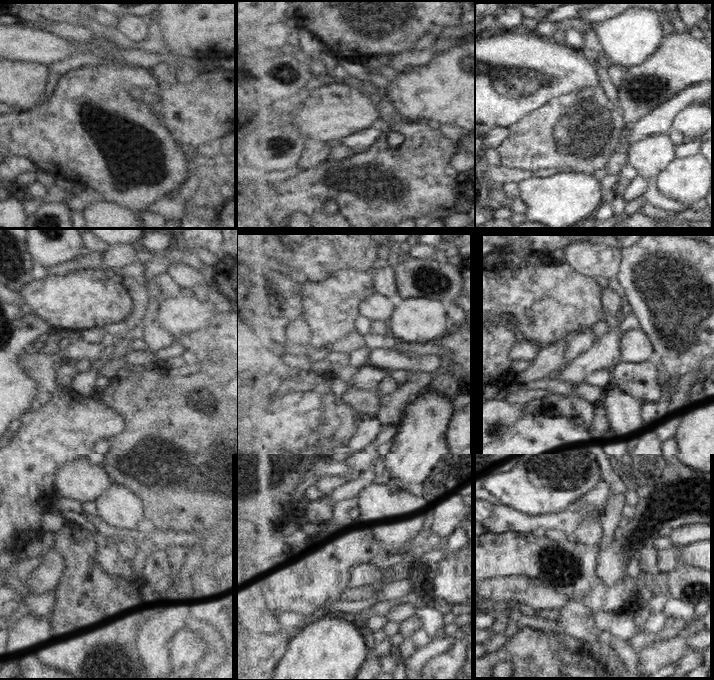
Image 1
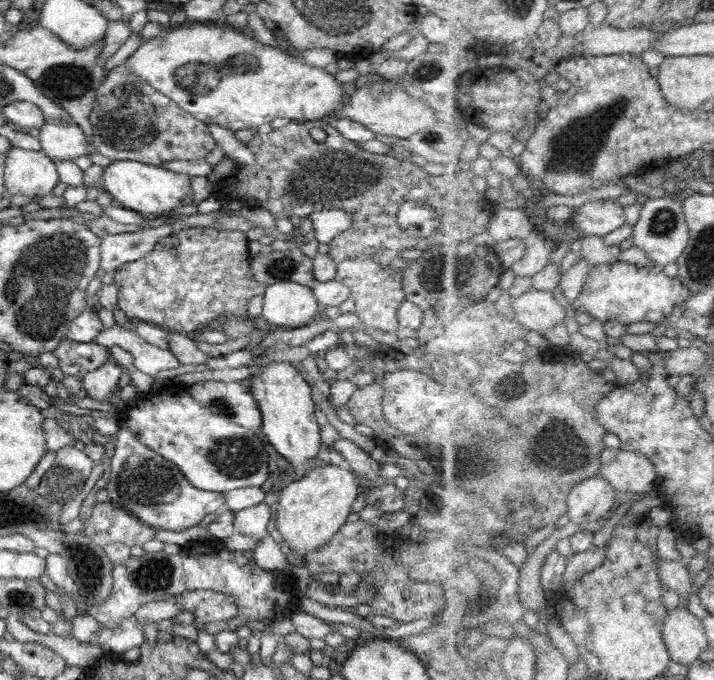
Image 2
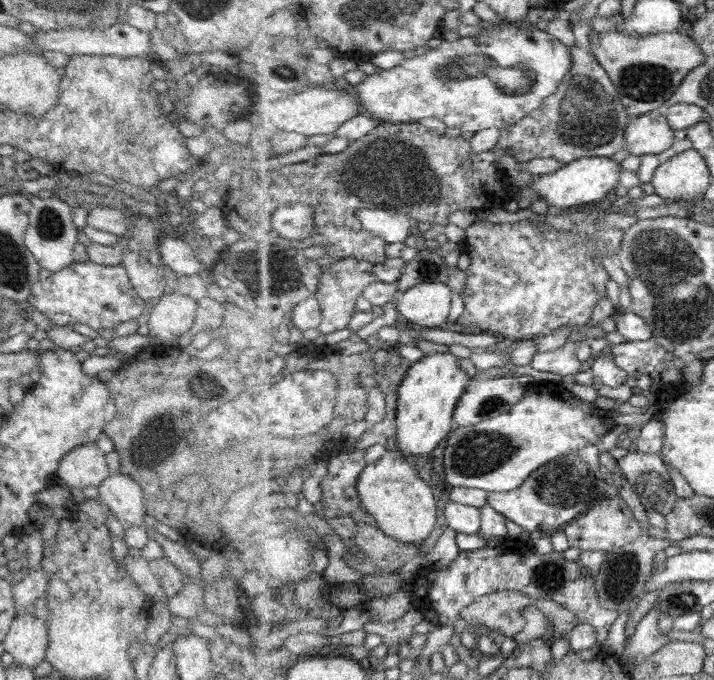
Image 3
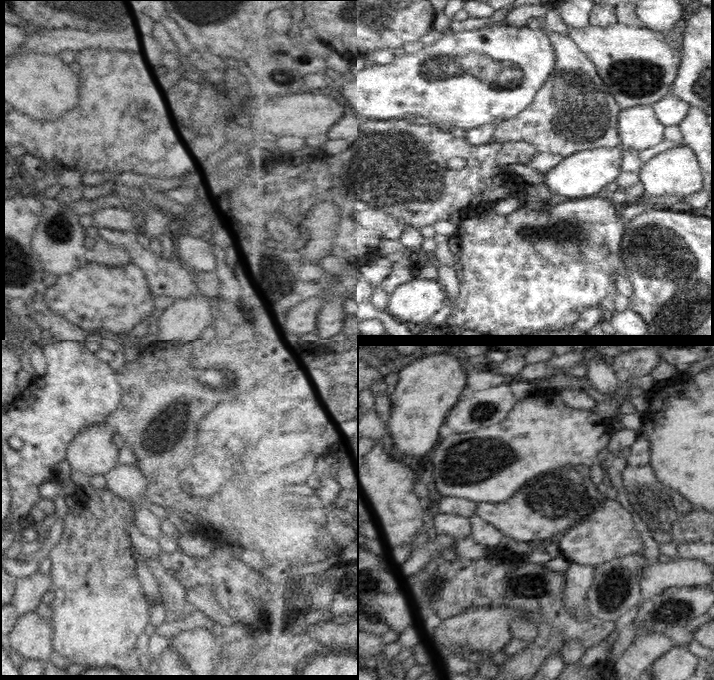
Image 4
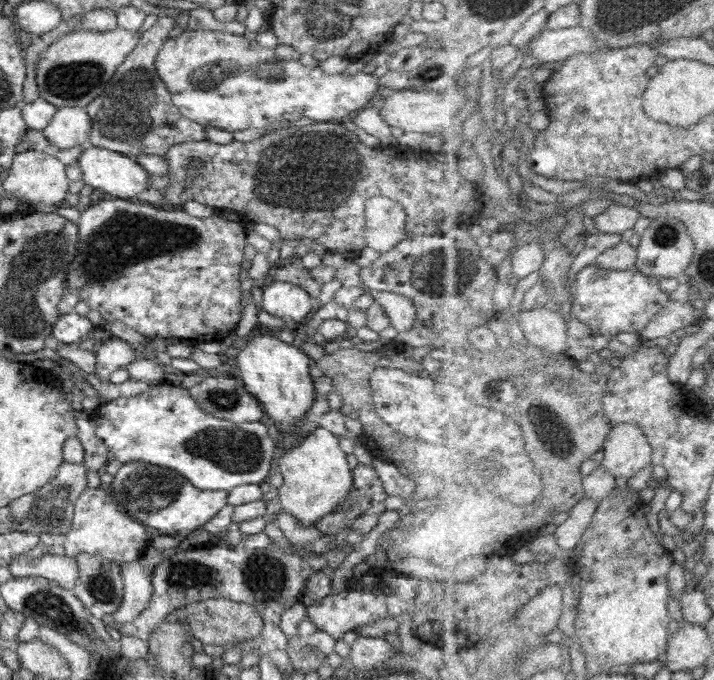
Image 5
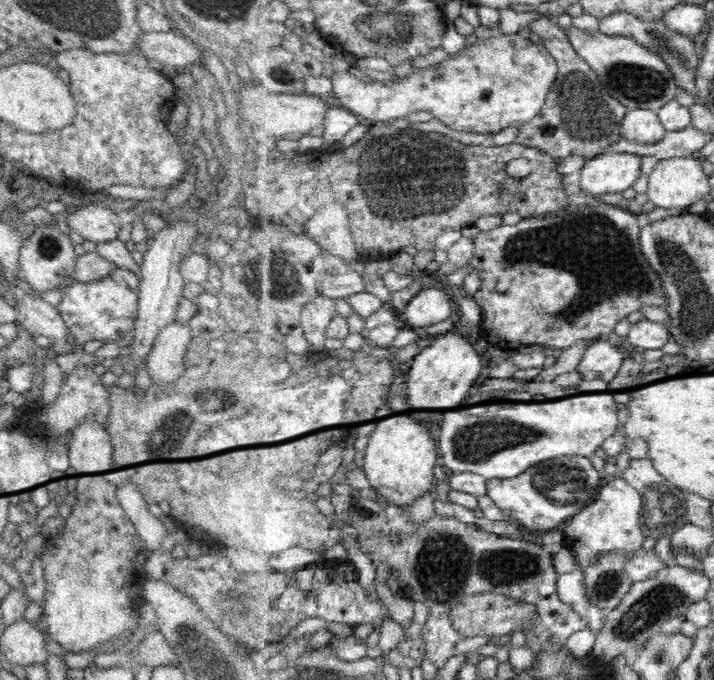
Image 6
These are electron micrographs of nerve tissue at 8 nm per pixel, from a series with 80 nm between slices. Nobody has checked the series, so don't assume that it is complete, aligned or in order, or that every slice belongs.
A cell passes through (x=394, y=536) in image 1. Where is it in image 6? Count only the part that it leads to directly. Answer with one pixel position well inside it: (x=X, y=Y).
(x=400, y=460)

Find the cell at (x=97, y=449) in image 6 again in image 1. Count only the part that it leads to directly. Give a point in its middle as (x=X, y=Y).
(x=81, y=480)

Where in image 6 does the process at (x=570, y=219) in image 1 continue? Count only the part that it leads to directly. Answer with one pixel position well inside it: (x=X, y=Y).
(x=611, y=173)

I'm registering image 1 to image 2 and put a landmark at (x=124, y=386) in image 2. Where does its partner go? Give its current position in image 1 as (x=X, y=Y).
(x=599, y=407)

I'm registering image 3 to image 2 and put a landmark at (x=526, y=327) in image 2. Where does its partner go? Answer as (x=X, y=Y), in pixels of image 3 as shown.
(x=187, y=327)

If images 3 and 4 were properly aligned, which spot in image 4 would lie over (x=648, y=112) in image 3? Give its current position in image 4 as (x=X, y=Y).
(x=640, y=108)

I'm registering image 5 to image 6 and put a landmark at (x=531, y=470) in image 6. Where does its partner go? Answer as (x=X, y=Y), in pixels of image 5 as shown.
(x=180, y=479)

